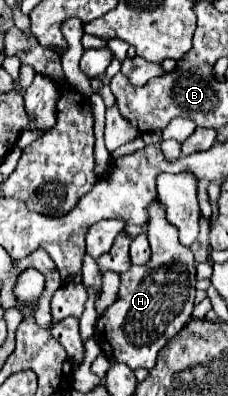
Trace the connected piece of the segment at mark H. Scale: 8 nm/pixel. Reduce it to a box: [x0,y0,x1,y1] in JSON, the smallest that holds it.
[94,202,196,370]

